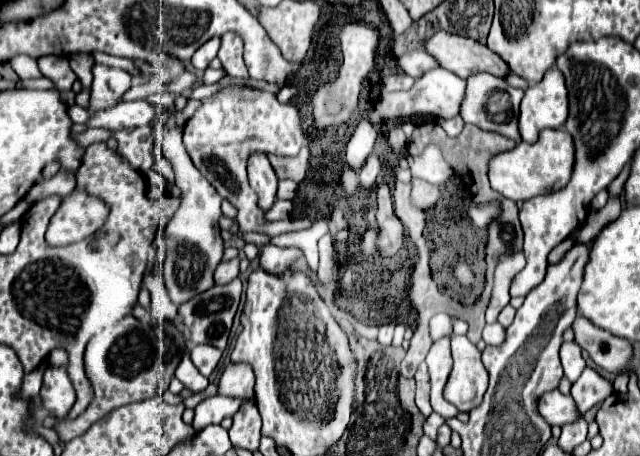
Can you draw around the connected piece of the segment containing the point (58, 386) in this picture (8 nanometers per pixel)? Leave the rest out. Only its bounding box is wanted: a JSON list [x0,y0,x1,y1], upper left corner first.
[40,366,76,418]

